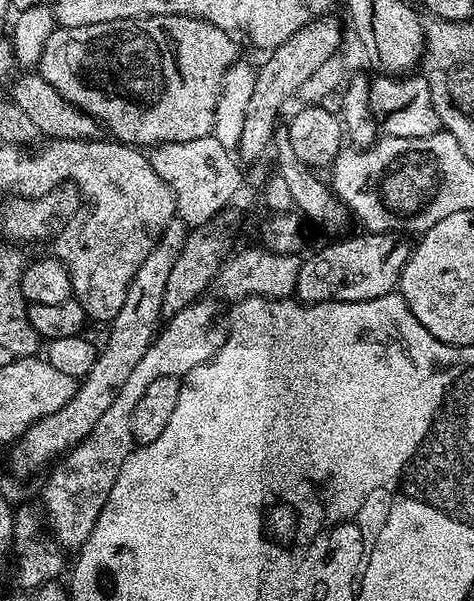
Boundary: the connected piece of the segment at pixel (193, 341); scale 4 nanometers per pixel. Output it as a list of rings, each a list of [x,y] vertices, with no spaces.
[[[197,301],[164,323],[164,326],[154,336],[154,342],[150,344],[148,353],[140,357],[136,369],[124,381],[124,389],[116,393],[116,401],[106,412],[100,421],[75,445],[53,464],[52,470],[56,477],[52,477],[52,483],[44,483],[48,488],[48,497],[44,505],[84,505],[90,507],[90,517],[96,517],[102,511],[102,507],[108,501],[110,490],[108,483],[112,482],[112,475],[116,474],[116,465],[125,461],[134,450],[136,444],[131,432],[132,409],[139,404],[140,397],[147,392],[148,385],[157,381],[160,377],[184,377],[192,368],[205,363],[208,358],[206,351],[206,338],[210,335],[210,326],[214,323],[214,307],[205,301]]]

